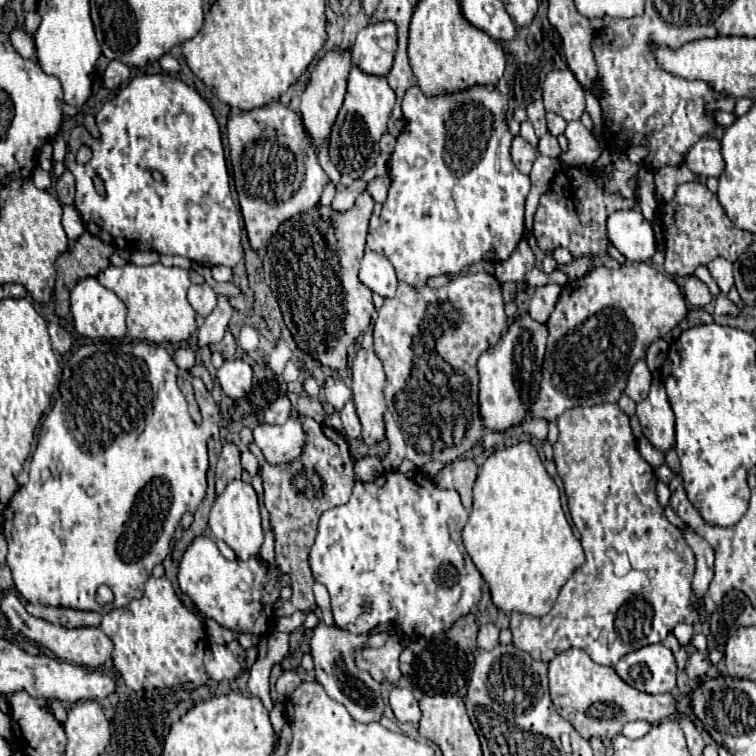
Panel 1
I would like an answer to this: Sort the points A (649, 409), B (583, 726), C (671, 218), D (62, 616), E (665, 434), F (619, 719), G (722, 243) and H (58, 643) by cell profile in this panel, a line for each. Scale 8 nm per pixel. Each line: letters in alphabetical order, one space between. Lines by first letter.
A E
B F
C G
D
H

